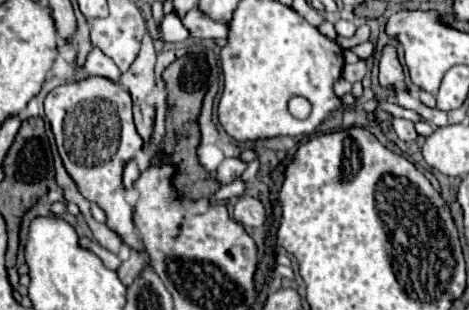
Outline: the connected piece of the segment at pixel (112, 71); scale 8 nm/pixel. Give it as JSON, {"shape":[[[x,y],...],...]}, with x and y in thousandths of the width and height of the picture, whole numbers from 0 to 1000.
{"shape":[[[198,145],[194,171],[186,177],[186,197],[181,197],[181,223],[194,235],[194,242],[215,242],[215,248],[237,248],[241,261],[254,255],[254,216],[237,197],[237,184],[228,184],[211,152]]]}

